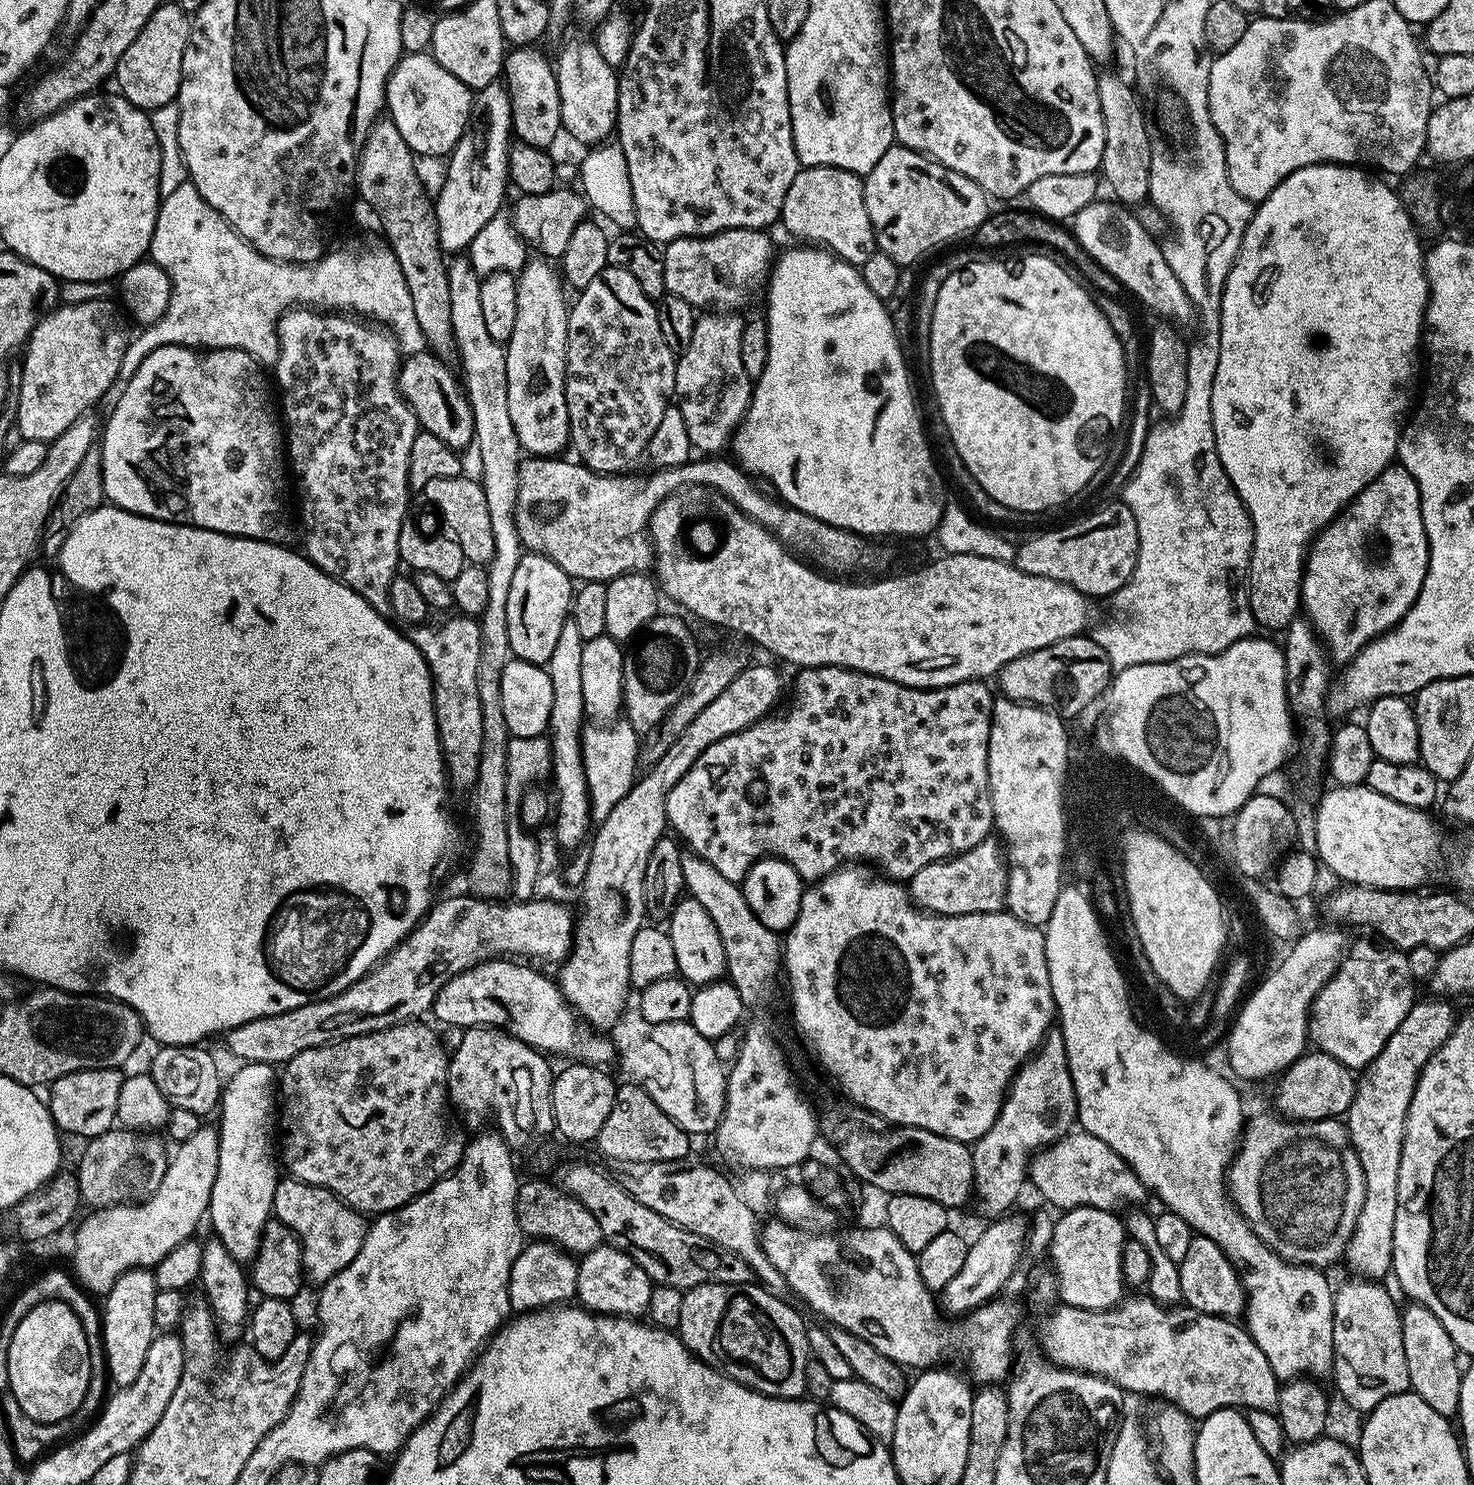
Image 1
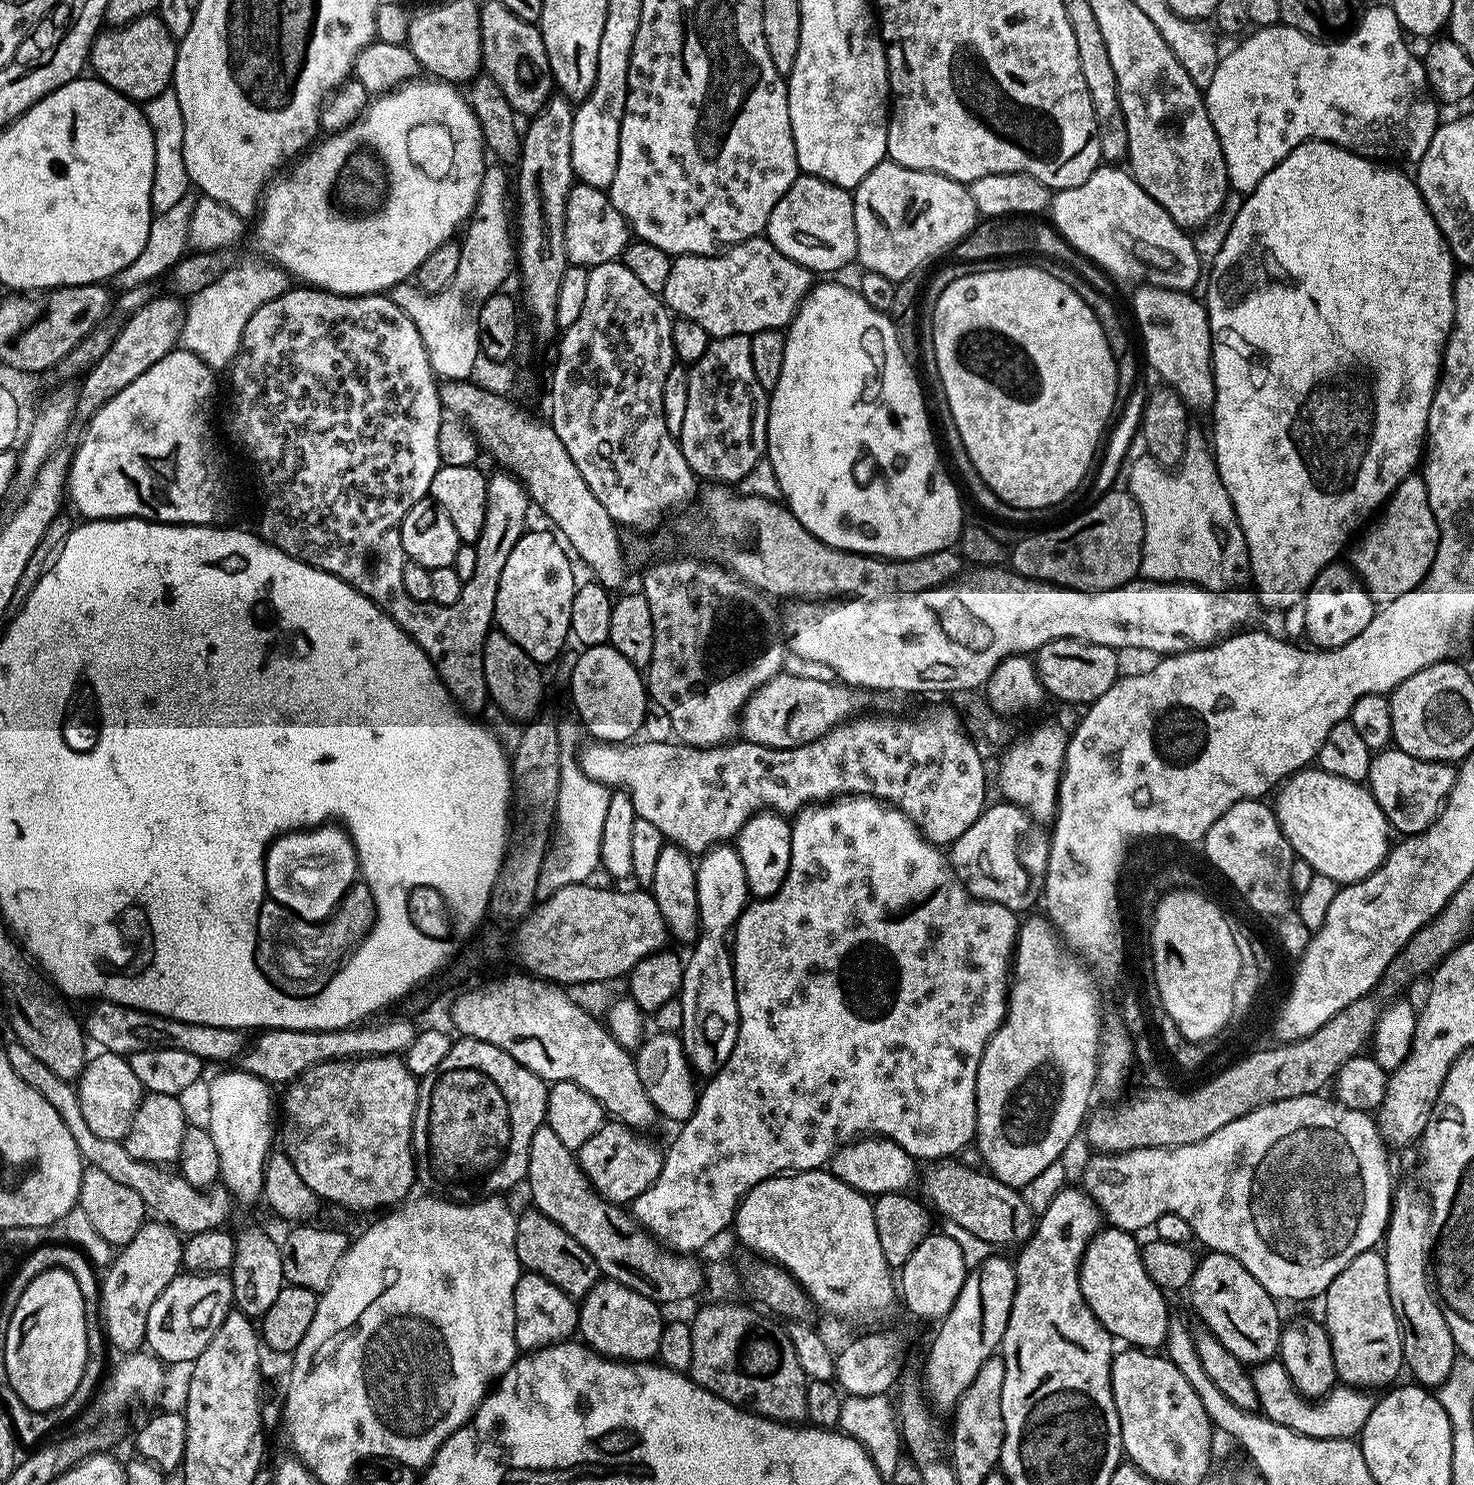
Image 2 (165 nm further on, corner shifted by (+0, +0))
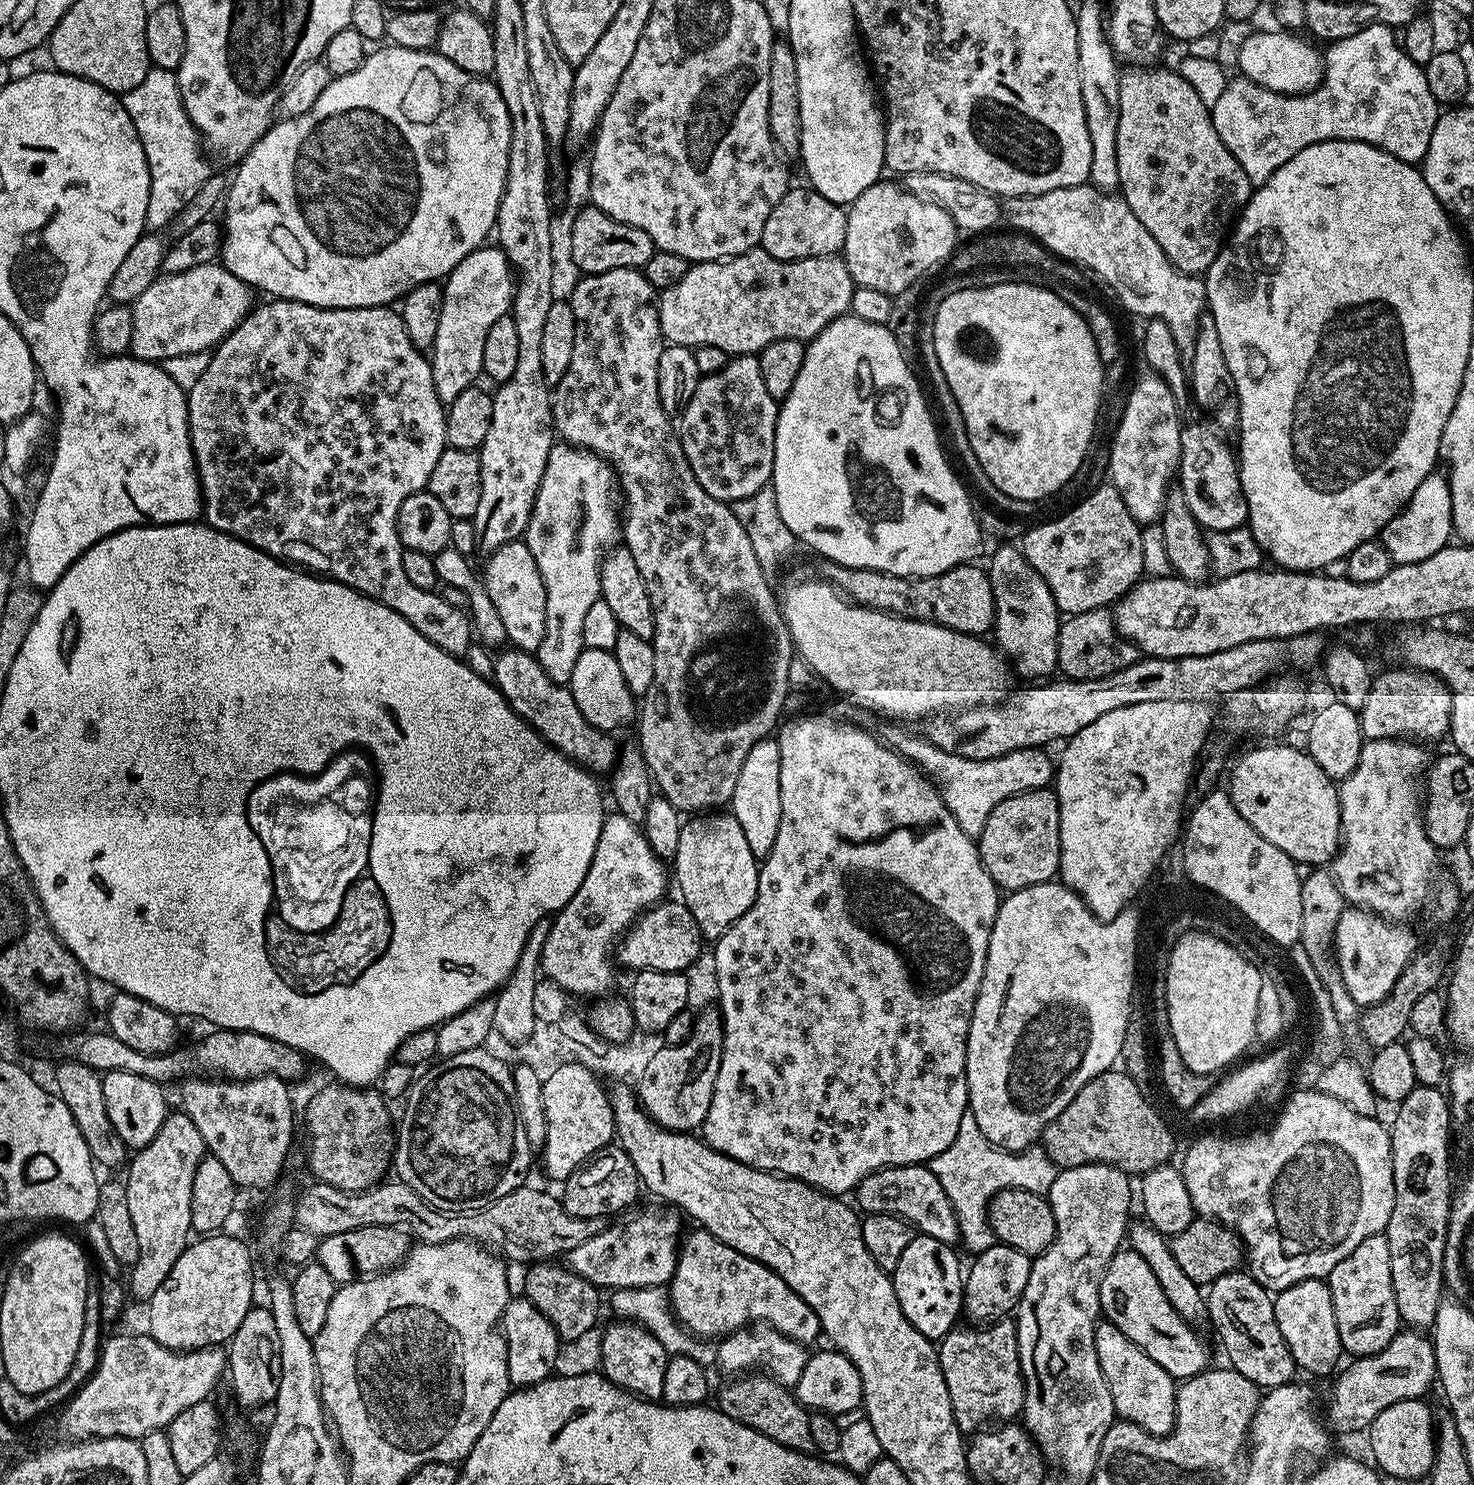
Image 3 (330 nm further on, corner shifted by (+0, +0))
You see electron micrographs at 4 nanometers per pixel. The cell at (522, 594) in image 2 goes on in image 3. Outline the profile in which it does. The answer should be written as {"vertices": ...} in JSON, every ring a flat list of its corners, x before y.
{"vertices":[[519,539,493,552,485,564,488,565,484,572,482,568,484,589,502,618,502,626,506,626,508,644,524,652,535,653,546,630,546,586,542,586,542,574,538,574,534,554,530,554,523,539]]}

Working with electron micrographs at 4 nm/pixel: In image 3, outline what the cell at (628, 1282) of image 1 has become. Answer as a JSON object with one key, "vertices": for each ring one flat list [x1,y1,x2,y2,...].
{"vertices":[[623,1318,615,1321,604,1332,600,1340,600,1364,602,1375,620,1388,633,1392,644,1400,659,1401,662,1397,662,1381,666,1379,666,1366,668,1365,668,1352,640,1324,633,1324]]}

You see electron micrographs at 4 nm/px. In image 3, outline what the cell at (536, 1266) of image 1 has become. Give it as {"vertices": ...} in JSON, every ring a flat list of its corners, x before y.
{"vertices":[[517,1294,509,1299,498,1328,506,1342,506,1370,509,1385,513,1389,529,1388,555,1373,555,1359,560,1352,561,1338,554,1326,550,1326,550,1318,546,1318,546,1314,542,1314,542,1310,538,1310,538,1306,534,1306,527,1296]]}

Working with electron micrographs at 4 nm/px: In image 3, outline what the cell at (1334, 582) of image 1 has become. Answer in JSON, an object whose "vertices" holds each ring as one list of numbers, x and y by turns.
{"vertices":[[1434,470,1426,478,1422,478,1422,483,1418,485,1418,490,1414,490,1408,505,1393,520,1386,522,1378,539,1382,546,1386,546,1390,558,1396,564,1413,564,1449,547,1453,536,1448,478,1443,471]]}

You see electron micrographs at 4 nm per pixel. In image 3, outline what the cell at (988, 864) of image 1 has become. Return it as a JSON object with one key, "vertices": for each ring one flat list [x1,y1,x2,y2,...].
{"vertices":[[1051,787,1035,788,998,802,998,806,990,810,990,818,986,818,986,826,978,837,978,847,997,889,1017,892,1026,886,1049,883,1060,871,1060,807,1055,791]]}

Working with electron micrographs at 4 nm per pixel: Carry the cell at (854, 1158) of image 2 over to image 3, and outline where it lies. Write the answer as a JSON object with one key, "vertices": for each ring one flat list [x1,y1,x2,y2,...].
{"vertices":[[907,1164,906,1166,890,1166,877,1172,871,1172,854,1189,855,1203,861,1213,890,1214,902,1218,921,1236,938,1238,938,1242,955,1245,960,1240,958,1222,954,1214,954,1206,950,1206,950,1198,946,1198,946,1190,942,1190,942,1182,934,1178,928,1164]]}

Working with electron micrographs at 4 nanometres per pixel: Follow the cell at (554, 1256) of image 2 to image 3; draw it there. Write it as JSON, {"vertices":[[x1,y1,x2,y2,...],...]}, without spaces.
{"vertices":[[536,1262,528,1270,524,1276,523,1295,550,1318,550,1326,554,1326,561,1341,583,1341,600,1316,601,1289,560,1262]]}

